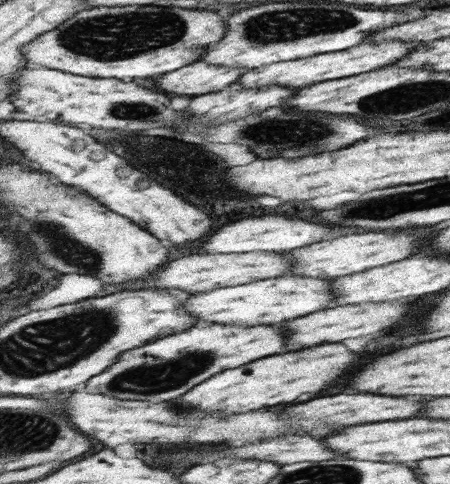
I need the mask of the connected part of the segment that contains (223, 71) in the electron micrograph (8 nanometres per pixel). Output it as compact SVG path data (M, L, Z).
M199 61L158 77L154 84L170 94L195 97L224 90L247 71L242 67L215 66Z

